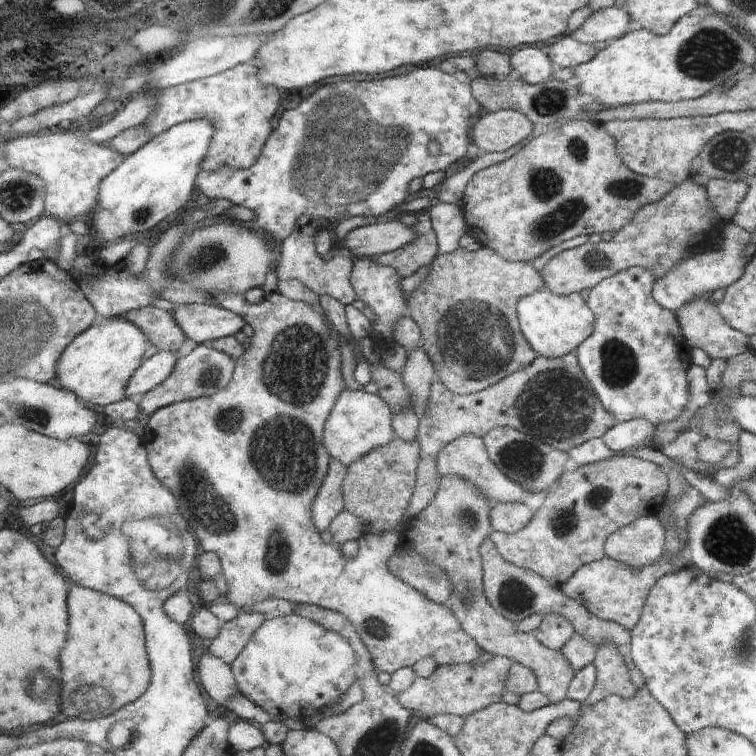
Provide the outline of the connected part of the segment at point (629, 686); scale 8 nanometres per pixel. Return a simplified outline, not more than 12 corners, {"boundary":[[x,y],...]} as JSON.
{"boundary":[[618,648],[596,650],[597,683],[585,704],[637,690]]}

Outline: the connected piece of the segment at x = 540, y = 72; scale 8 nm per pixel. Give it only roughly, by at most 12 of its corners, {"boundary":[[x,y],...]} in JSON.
{"boundary":[[534,46],[514,50],[509,61],[520,79],[546,82],[556,71],[549,54]]}

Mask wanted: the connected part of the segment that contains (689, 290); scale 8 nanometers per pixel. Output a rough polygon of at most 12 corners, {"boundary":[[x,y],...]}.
{"boundary":[[725,223],[719,244],[656,280],[670,312],[731,287],[745,274],[751,230]]}

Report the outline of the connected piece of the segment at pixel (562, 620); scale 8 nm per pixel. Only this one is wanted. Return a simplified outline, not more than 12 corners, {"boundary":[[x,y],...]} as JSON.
{"boundary":[[548,612],[533,634],[561,651],[573,637],[573,622]]}

